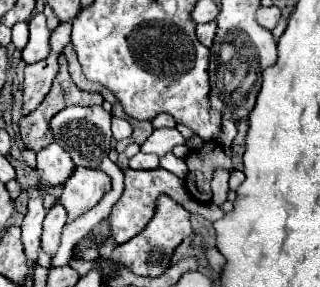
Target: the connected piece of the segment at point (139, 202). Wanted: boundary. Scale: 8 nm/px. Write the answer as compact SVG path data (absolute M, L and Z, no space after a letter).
M124 167L124 193L122 197L114 203L112 213L110 213L110 223L112 223L112 237L116 239L116 243L126 243L130 241L134 235L138 235L154 217L154 209L156 209L156 201L160 195L168 195L170 199L174 199L176 203L180 203L186 211L190 213L200 213L202 217L210 219L210 221L218 221L218 217L224 215L224 211L220 211L218 205L214 203L198 203L196 199L192 199L192 195L188 193L188 189L184 187L184 181L180 177L176 177L174 173L158 167L152 171L134 171L130 167Z

